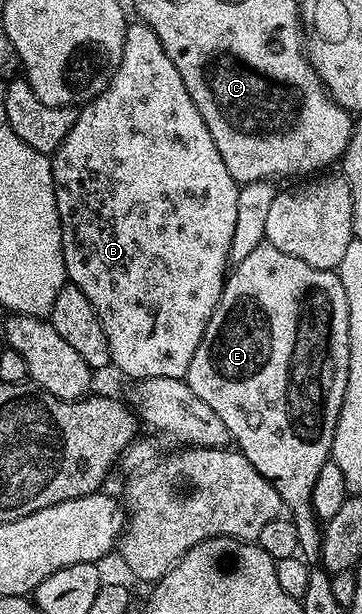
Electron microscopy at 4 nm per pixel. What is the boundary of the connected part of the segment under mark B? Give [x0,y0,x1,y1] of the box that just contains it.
[51,21,239,381]

